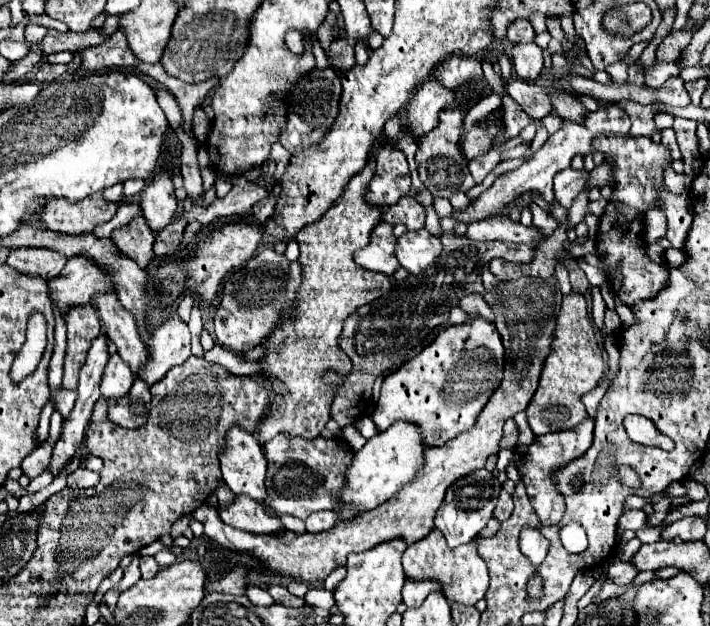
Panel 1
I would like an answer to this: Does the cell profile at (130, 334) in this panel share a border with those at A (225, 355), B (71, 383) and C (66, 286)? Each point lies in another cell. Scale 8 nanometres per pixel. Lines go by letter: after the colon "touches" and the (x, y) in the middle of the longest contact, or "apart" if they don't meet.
A: apart
B: touches (97, 315)
C: touches (101, 292)

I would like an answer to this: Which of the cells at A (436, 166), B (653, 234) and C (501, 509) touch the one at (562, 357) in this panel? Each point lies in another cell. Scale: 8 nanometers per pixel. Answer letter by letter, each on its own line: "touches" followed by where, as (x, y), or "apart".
A: apart
B: apart
C: apart

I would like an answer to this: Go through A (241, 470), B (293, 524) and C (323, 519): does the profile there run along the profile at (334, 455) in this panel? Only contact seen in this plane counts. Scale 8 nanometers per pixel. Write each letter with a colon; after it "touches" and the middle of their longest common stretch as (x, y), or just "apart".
A: touches (265, 473)
B: touches (292, 516)
C: touches (318, 511)

